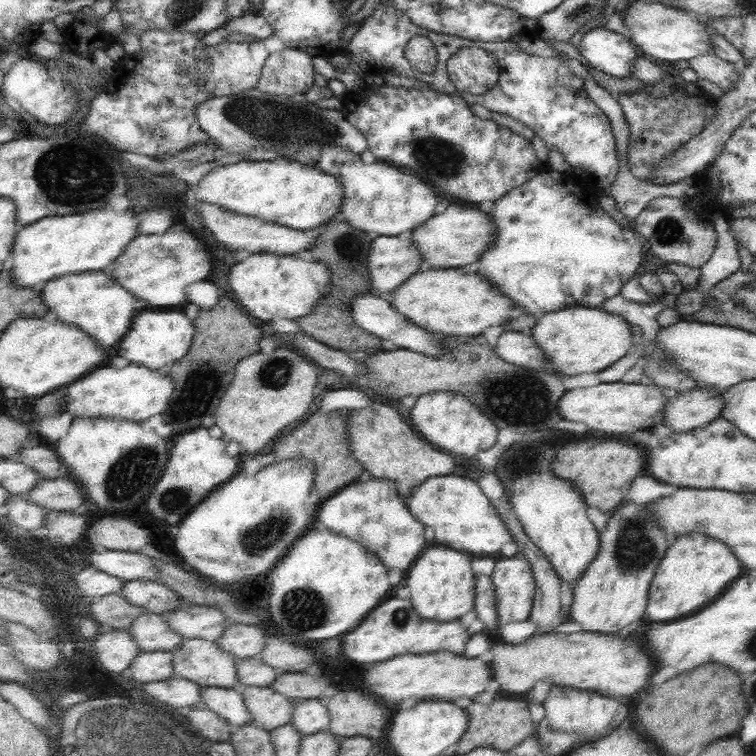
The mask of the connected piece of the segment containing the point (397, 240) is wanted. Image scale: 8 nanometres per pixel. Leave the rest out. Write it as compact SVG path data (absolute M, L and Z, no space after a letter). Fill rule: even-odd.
M409 234L377 236L367 252L371 292L395 292L409 276L421 270L421 256Z

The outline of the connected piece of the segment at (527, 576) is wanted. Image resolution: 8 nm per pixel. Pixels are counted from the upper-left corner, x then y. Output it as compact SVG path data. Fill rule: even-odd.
M521 556L499 558L489 578L495 592L497 630L511 622L529 620L535 582L527 560Z

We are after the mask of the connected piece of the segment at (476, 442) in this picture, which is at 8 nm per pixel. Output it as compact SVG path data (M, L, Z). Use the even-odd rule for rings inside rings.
M427 392L417 398L417 402L409 408L409 424L413 430L433 444L437 450L445 454L455 454L459 458L471 458L477 456L483 450L489 450L495 444L497 428L493 420L481 414L481 410L469 402L459 392Z

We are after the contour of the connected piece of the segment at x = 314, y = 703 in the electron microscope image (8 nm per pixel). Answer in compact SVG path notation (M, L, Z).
M299 700L291 710L291 726L301 736L311 736L325 732L329 724L329 714L323 700Z

